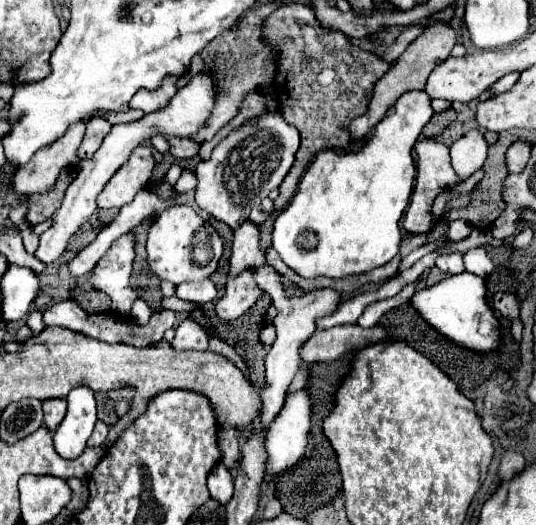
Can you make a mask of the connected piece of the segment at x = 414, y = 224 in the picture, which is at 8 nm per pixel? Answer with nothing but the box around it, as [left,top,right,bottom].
[403,138,473,234]

